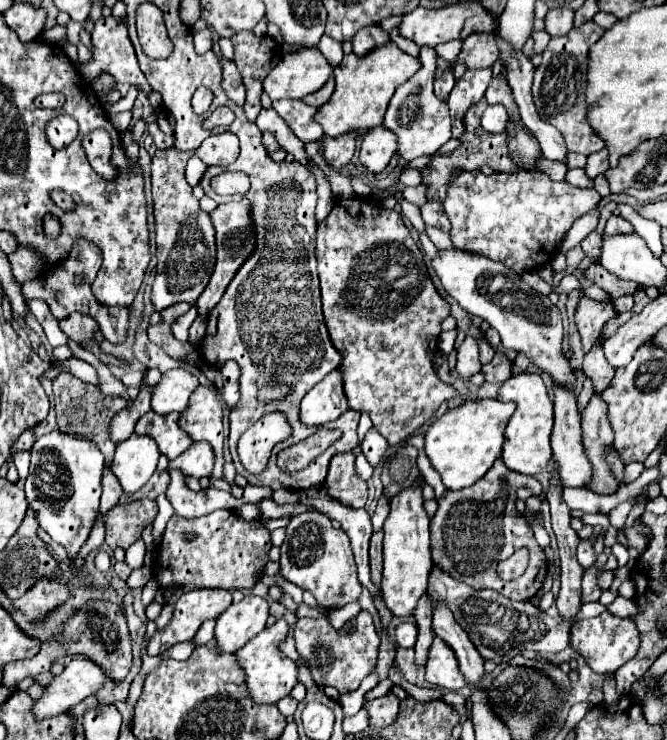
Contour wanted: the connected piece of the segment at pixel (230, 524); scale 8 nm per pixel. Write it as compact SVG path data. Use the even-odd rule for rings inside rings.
M215 510L207 516L191 520L177 514L171 516L163 538L157 544L153 566L153 576L159 588L169 592L161 614L155 618L157 628L165 628L171 622L175 600L179 600L179 596L185 592L209 586L227 590L251 590L261 580L261 572L269 562L271 546L271 530L261 524L261 518L243 520L235 510ZM185 532L193 532L193 538L187 540Z

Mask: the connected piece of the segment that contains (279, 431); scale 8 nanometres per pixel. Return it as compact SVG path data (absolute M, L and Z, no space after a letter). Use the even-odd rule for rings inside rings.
M271 412L271 414L265 414L259 422L255 422L239 440L239 458L245 466L245 470L249 474L259 474L267 468L267 460L271 456L271 450L275 444L287 440L291 436L291 424L287 424L287 420L283 420L283 414L281 412Z

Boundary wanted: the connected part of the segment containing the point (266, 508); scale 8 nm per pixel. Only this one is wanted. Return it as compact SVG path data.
M263 498L257 502L257 508L261 510L263 518L281 518L281 516L289 516L289 514L299 514L299 512L307 512L311 508L307 506L299 506L299 504L289 504L289 506L279 506L275 504L271 498Z

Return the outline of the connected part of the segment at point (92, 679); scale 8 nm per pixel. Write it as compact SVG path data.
M75 658L59 676L53 678L47 692L35 702L33 712L37 720L67 712L73 704L97 694L105 682L107 676L103 676L103 668L99 668L99 664L89 658Z

